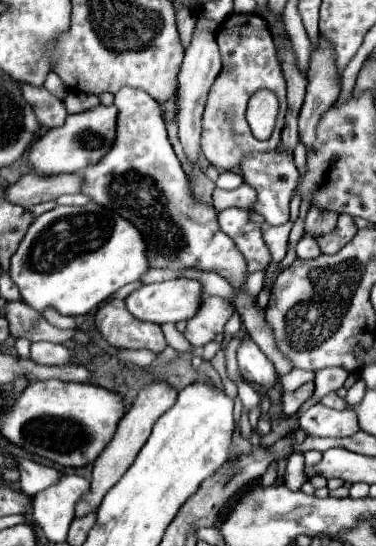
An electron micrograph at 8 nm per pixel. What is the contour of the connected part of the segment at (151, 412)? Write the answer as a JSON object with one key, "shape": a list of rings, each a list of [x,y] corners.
{"shape":[[[150,383],[150,385],[146,385],[146,387],[138,393],[136,401],[130,405],[128,413],[126,413],[124,419],[120,421],[114,439],[108,443],[108,447],[106,447],[106,449],[102,451],[102,455],[96,459],[94,471],[92,471],[90,489],[88,489],[88,493],[84,493],[84,495],[80,497],[80,501],[76,503],[74,517],[86,517],[86,515],[90,515],[90,513],[94,513],[94,511],[98,509],[98,505],[102,503],[102,499],[104,499],[104,495],[108,493],[108,489],[112,489],[112,487],[120,481],[120,477],[128,471],[128,467],[134,463],[138,451],[140,451],[140,449],[144,447],[144,443],[148,441],[156,419],[158,419],[160,415],[164,415],[164,413],[176,403],[176,395],[178,395],[176,389],[172,389],[172,387],[166,385],[166,383]]]}

